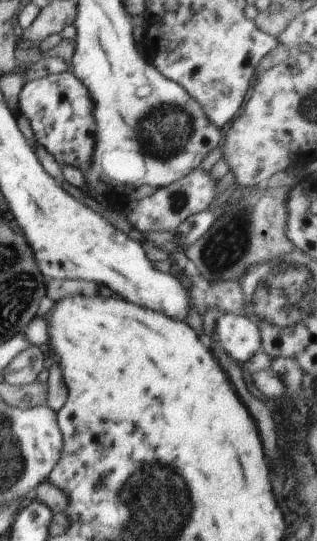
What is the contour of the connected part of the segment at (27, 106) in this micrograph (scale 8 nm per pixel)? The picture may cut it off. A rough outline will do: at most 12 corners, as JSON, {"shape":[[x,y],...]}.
{"shape":[[71,70],[26,83],[19,114],[62,169],[91,170],[88,87]]}

